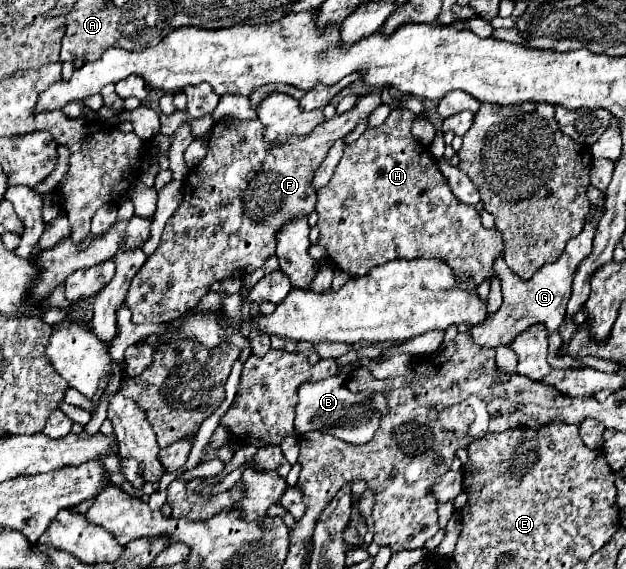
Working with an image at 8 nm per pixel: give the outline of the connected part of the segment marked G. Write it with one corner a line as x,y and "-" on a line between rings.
593,228
571,238
567,242
563,254
553,264
545,264
539,272
535,272
535,276
531,280
521,280
517,274
513,274
509,270
505,260
501,256
497,256
495,264
493,264
493,272
501,280
503,304
485,324
473,326
469,330
469,336
475,340
475,344
483,344
489,348
511,344
521,332
525,332
529,326
533,326
537,322
543,322
549,332
555,332
559,328
559,324
563,322
565,304
569,300
567,296
571,294
571,282
577,272
577,266
591,254
591,248
593,248

